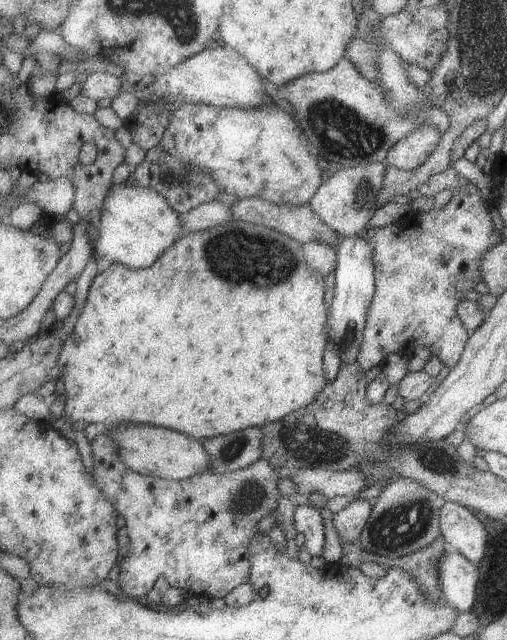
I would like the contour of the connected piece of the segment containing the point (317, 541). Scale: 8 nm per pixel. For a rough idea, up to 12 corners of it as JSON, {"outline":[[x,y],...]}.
{"outline":[[295,505],[292,524],[310,556],[321,556],[322,512]]}

